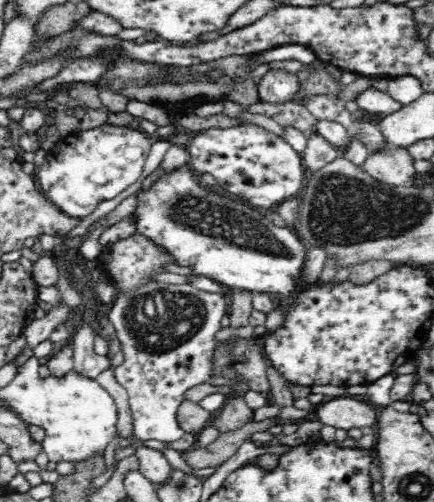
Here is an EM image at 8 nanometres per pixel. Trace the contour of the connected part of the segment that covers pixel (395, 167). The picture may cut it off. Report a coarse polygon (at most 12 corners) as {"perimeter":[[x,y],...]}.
{"perimeter":[[387,141],[362,168],[377,181],[408,185],[416,172],[408,148]]}

